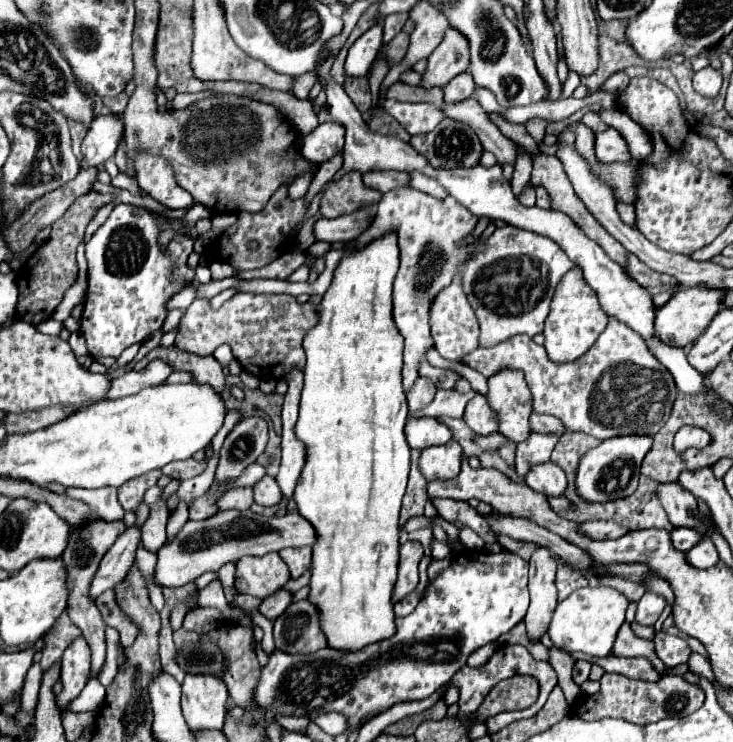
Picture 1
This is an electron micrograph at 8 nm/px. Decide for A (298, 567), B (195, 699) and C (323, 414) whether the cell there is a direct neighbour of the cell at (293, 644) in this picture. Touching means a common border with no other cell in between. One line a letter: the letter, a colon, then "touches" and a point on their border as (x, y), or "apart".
A: apart
B: apart
C: touches (319, 619)

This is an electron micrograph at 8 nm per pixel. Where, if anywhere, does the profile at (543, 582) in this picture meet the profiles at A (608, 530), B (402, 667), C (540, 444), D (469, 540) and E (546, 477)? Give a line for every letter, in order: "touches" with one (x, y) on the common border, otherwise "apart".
A: apart
B: touches (527, 590)
C: apart
D: apart
E: apart

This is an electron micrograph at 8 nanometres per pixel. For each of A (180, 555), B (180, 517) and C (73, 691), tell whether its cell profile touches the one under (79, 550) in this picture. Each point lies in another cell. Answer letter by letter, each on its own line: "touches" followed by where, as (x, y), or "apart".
A: apart
B: apart
C: touches (90, 653)

